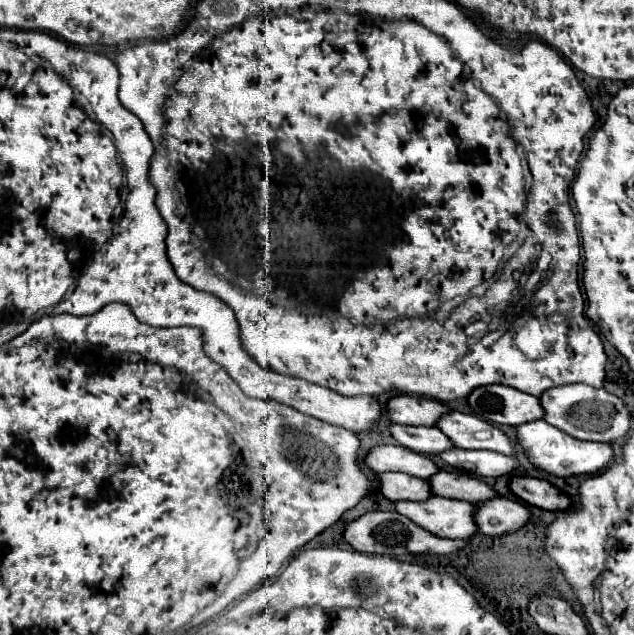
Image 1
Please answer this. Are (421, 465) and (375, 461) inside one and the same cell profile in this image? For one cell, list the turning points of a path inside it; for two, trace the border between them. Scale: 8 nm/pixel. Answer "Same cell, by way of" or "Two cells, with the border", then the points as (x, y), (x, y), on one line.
Same cell, by way of (398, 462)

